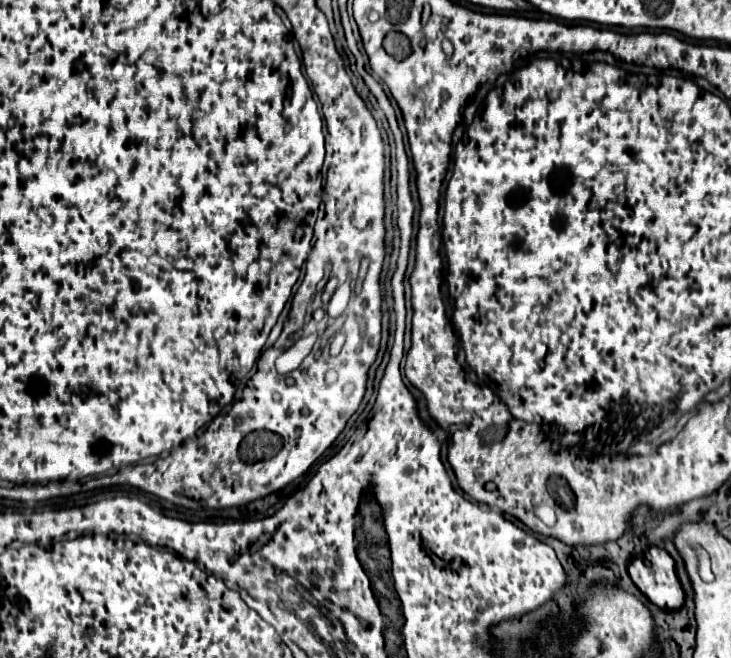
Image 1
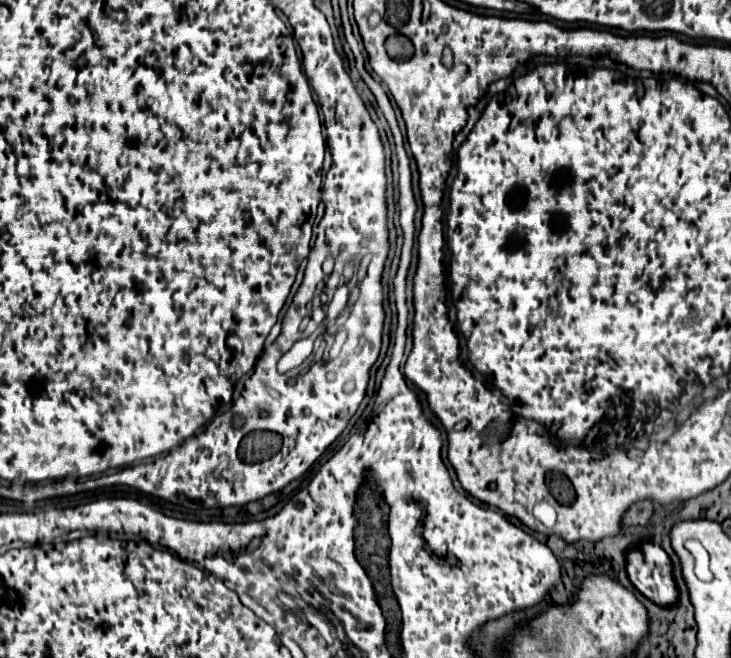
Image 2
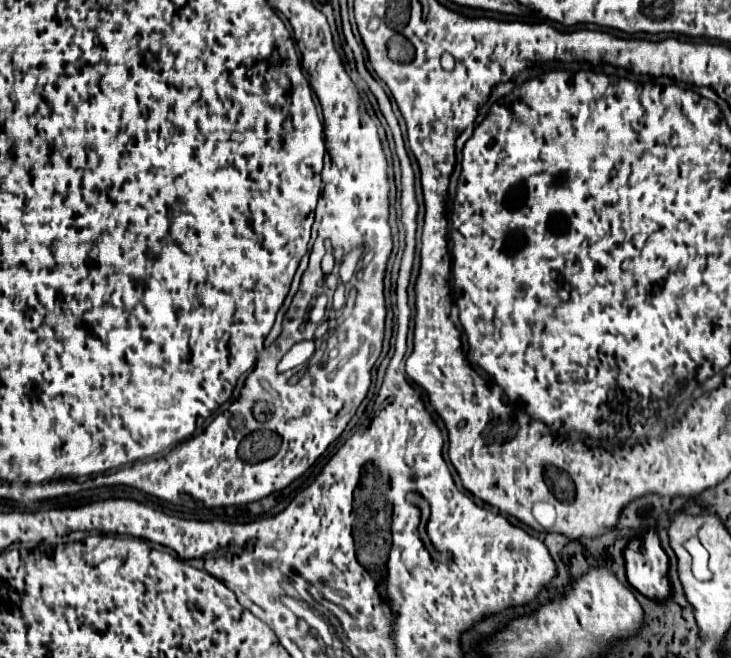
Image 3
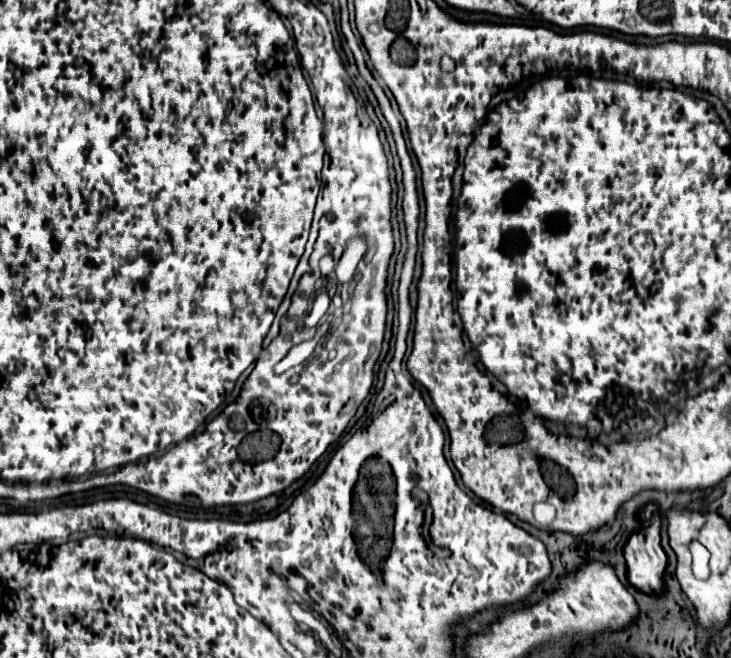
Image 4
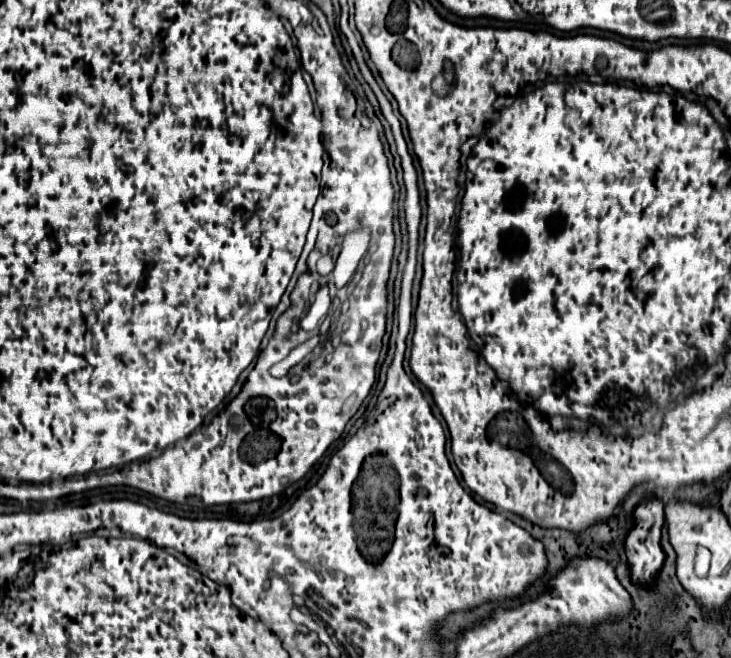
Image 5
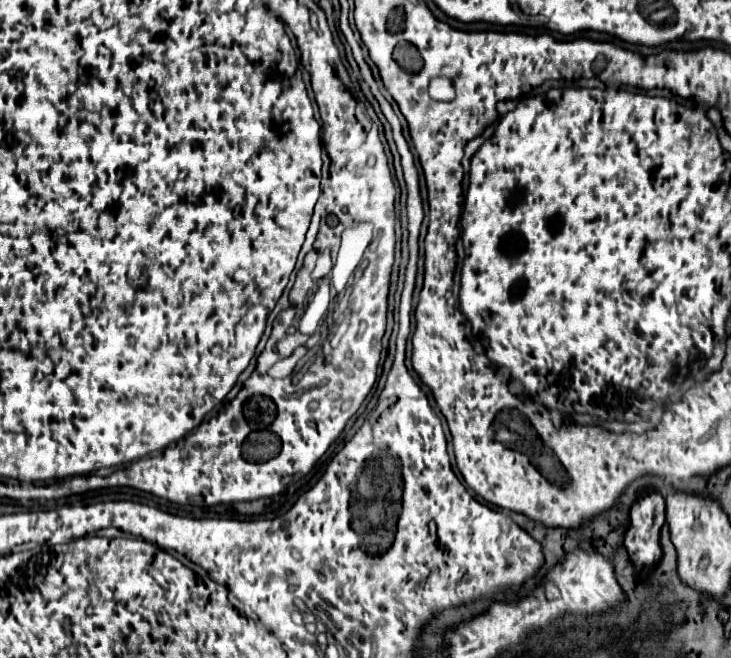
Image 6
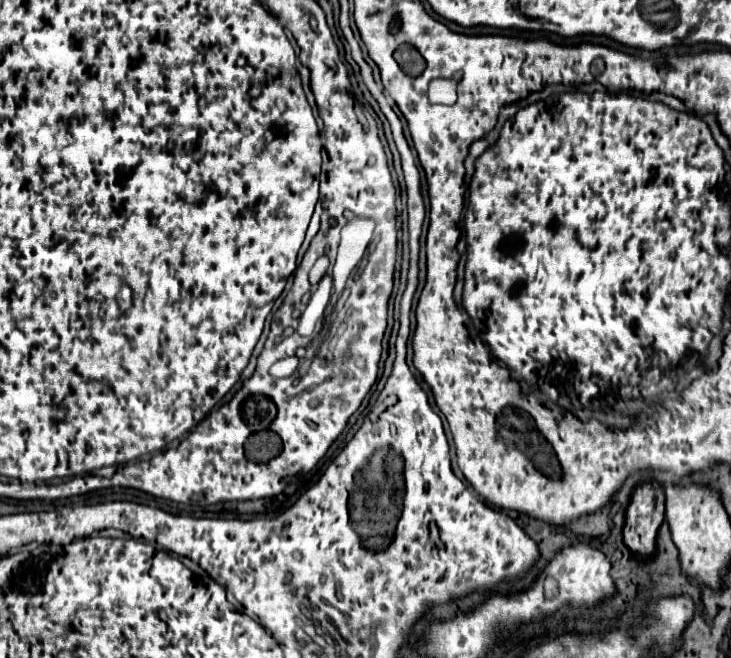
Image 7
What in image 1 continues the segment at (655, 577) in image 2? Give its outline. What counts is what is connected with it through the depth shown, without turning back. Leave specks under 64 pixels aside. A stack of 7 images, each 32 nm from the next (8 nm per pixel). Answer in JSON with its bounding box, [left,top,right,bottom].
[628,548,686,610]

